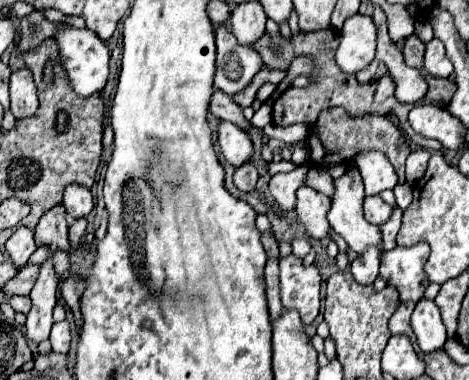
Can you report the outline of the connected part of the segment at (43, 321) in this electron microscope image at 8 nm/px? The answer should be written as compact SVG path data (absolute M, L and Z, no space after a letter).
M45 262L41 266L41 272L37 276L37 282L29 294L33 306L27 314L27 338L35 344L41 344L43 340L49 340L49 332L53 326L53 308L57 298L57 274L53 272L51 262Z

